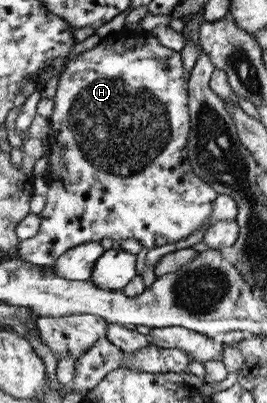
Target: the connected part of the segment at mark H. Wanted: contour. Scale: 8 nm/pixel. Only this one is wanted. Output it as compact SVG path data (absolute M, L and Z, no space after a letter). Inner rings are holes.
M120 31L102 39L97 46L74 56L69 61L59 77L56 94L53 97L53 112L49 117L50 134L47 139L50 152L47 157L49 171L45 177L50 191L45 195L45 208L39 213L41 224L38 233L30 239L19 241L18 258L34 265L52 267L57 259L69 249L76 248L80 244L99 242L104 237L112 240L138 239L143 247L152 249L186 239L193 233L203 232L209 226L213 208L217 206L217 201L221 196L192 171L192 164L188 161L187 145L190 125L192 125L190 107L188 107L188 101L190 101L188 81L190 81L190 76L184 69L182 52L178 52L178 49L170 49L170 45L162 41L162 37L152 36L148 31L142 35Z

